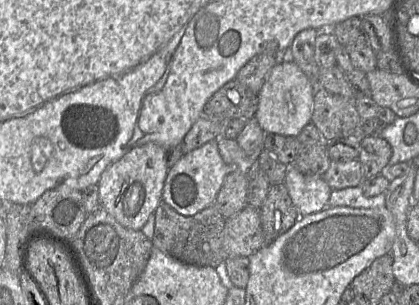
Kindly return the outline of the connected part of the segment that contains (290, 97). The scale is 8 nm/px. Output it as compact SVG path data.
M277 62L268 73L258 93L255 121L265 133L297 137L311 123L314 88L305 73L295 62Z

